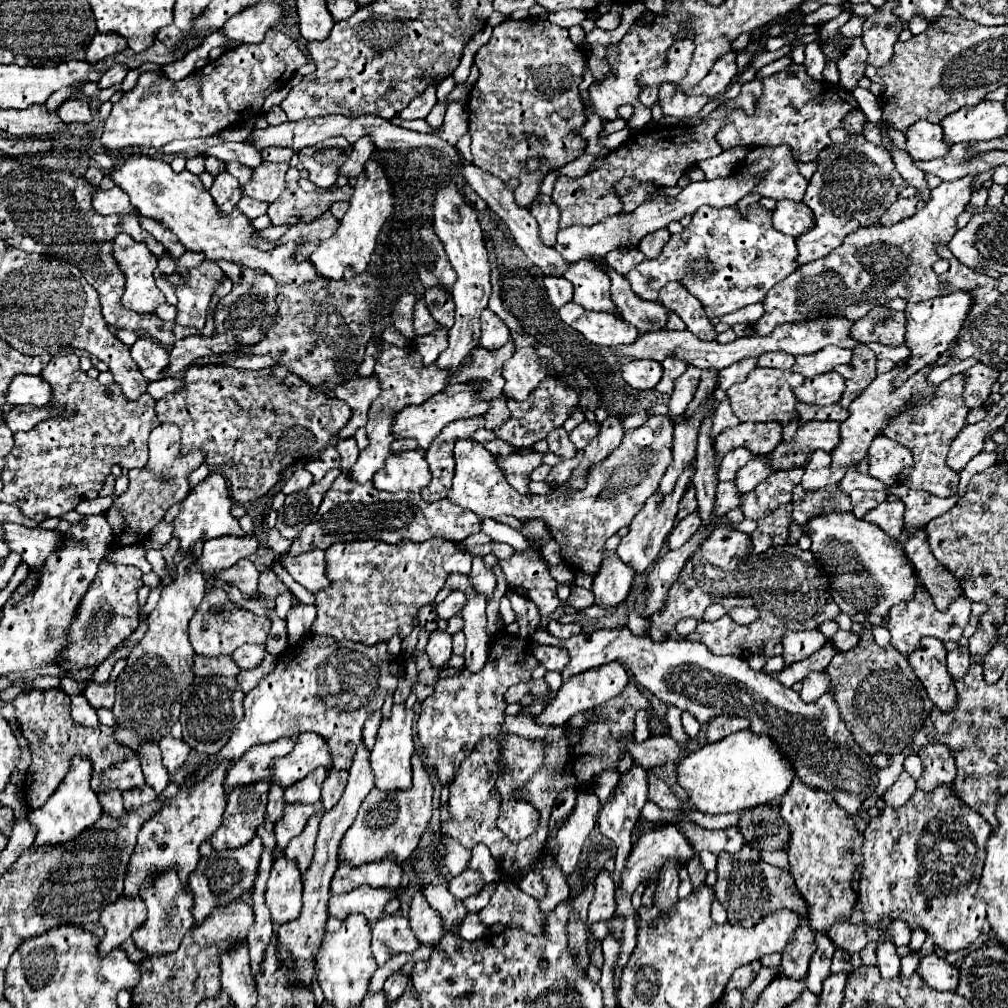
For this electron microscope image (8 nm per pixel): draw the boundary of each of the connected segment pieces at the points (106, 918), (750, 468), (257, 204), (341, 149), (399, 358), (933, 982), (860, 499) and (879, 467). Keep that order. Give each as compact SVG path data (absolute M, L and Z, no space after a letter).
M119 897L117 903L105 907L99 917L99 923L105 929L105 937L99 943L99 955L105 957L113 949L121 947L131 937L131 933L145 923L145 919L147 909L141 897L137 899Z
M751 457L749 463L745 467L741 467L741 471L737 471L737 487L741 487L741 493L753 491L761 481L765 481L769 475L773 475L775 469L769 463L769 457Z
M243 197L243 199L237 203L237 207L239 207L249 219L257 219L259 215L265 215L265 213L267 213L269 203L265 203L265 201L255 201L255 199L251 199L251 197Z
M331 137L315 147L301 149L299 161L311 173L309 179L319 187L333 187L339 177L339 169L345 163L351 143L345 137Z
M383 343L381 355L377 357L377 363L375 363L375 375L381 385L381 395L379 395L379 399L373 401L373 405L369 409L369 421L365 425L369 445L361 451L357 463L351 469L351 475L353 475L353 479L357 479L357 483L371 481L373 475L379 469L383 469L385 461L393 455L393 451L391 451L391 443L395 441L393 417L399 411L403 411L405 407L415 405L415 403L423 403L431 395L445 389L445 371L437 371L437 367L433 367L433 365L427 365L427 367L421 365L421 357L417 355L417 351L413 351L413 347L399 349L395 345Z
M935 953L921 957L917 973L923 977L923 981L929 987L933 987L937 991L955 991L957 979L959 979L957 967L949 965L945 959L937 957Z
M855 489L851 491L851 505L853 505L853 513L857 517L863 517L865 511L877 507L877 503L883 503L887 499L887 493L885 491L861 491L861 489Z
M877 437L869 447L869 475L885 485L895 485L897 475L909 463L913 463L909 449L887 437Z

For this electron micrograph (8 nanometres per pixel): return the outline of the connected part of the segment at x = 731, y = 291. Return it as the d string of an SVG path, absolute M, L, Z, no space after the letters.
M761 203L749 205L745 211L739 211L737 207L727 209L715 209L715 207L701 207L695 211L691 223L677 235L671 235L671 239L665 243L661 255L657 259L645 259L641 265L631 269L625 275L631 283L631 289L645 299L655 301L657 293L667 281L681 281L705 307L705 313L709 319L721 317L725 313L733 313L745 305L759 303L767 295L767 291L783 281L789 273L795 271L797 263L797 245L795 237L789 237L785 233L779 233L771 223L771 211L767 211Z

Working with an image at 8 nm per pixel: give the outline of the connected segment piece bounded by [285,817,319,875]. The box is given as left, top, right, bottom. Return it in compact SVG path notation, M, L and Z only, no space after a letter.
M315 817L309 819L309 823L305 825L305 831L297 839L291 839L289 845L285 847L285 857L291 859L291 861L297 861L301 875L305 875L305 871L309 869L309 863L313 859L317 825L319 825L319 821L315 821Z

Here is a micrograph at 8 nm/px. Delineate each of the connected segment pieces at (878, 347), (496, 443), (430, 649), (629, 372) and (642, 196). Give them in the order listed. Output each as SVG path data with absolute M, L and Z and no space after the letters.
M869 343L869 349L877 355L877 359L889 359L893 363L899 363L909 357L909 347L899 345L899 347L885 347L881 343Z
M494 439L490 442L487 442L484 444L484 447L494 456L506 457L510 455L510 453L513 454L517 452L515 447L501 439Z
M441 629L433 631L425 651L435 667L443 667L447 663L447 659L451 657L451 635Z
M637 359L623 365L623 379L635 389L653 389L661 375L663 367L653 359Z
M623 177L615 183L613 187L617 191L617 197L623 203L623 211L621 213L631 213L633 209L637 209L641 203L655 199L653 193L657 191L657 185L651 181L637 181L633 177Z

